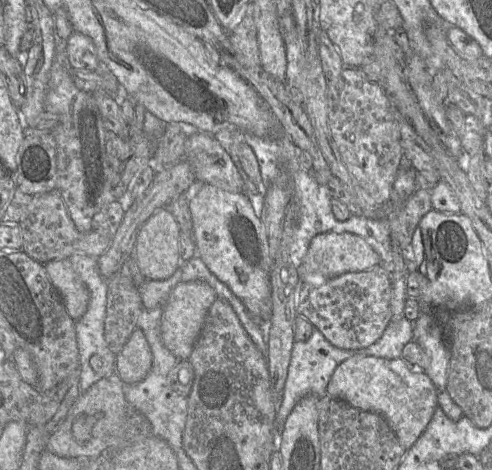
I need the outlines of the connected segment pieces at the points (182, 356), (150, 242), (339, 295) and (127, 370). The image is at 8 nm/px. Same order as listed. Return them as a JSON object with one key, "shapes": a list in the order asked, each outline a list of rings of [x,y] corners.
{"shapes":[[[[203,281],[180,282],[170,293],[163,306],[161,337],[166,348],[178,360],[188,360],[203,326],[205,315],[216,297],[214,289]]],[[[168,208],[157,210],[141,228],[134,259],[147,280],[169,278],[181,265],[180,228]]],[[[378,265],[365,271],[347,272],[327,279],[320,286],[300,282],[296,312],[335,347],[358,351],[375,343],[392,321],[392,282]]],[[[136,327],[115,358],[115,372],[125,385],[141,382],[149,374],[152,353],[141,329]]]]}

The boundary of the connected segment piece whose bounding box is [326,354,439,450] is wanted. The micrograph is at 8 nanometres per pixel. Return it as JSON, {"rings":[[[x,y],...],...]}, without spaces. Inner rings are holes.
{"rings":[[[356,354],[340,363],[326,391],[328,396],[344,400],[357,409],[383,416],[406,450],[418,440],[429,424],[438,406],[439,394],[425,370],[402,357],[385,359],[363,354]]]}

